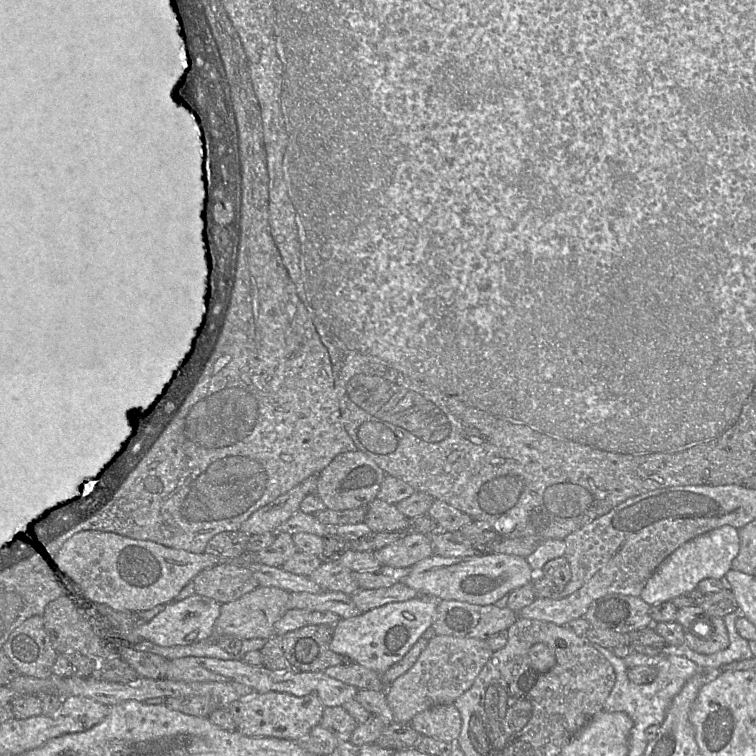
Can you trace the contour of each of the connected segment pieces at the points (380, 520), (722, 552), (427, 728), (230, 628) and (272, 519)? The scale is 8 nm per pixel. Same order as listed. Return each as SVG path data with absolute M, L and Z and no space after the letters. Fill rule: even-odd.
M375 498L367 507L364 523L372 532L405 533L409 518L403 515L394 504Z
M725 525L711 530L684 543L670 554L656 569L640 594L640 598L650 606L671 601L688 594L706 578L721 579L731 570L732 561L738 555L740 538L738 529Z
M442 704L419 712L410 725L421 736L456 743L461 732L462 718L454 704Z
M258 586L237 600L221 604L220 615L214 624L214 636L233 636L239 640L275 636L274 625L287 611L289 597L290 593L283 589Z
M298 485L270 504L254 512L240 527L240 531L252 536L267 532L277 533L277 528L296 512L307 496L302 486Z

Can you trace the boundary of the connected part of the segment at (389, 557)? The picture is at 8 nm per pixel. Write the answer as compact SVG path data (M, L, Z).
M404 534L398 541L373 552L382 566L411 568L418 561L433 555L431 534Z

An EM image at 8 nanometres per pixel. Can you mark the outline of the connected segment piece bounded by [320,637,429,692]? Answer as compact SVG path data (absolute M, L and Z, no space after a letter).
M421 637L398 663L381 674L352 661L346 665L328 667L320 672L324 672L327 676L345 684L352 685L358 690L378 691L385 689L386 692L386 687L415 664L428 642L429 640Z

